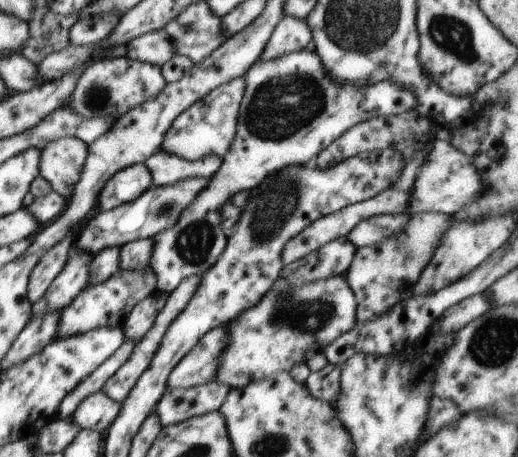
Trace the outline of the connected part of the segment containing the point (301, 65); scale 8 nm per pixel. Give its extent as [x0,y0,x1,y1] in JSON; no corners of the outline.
[124,46,415,344]

